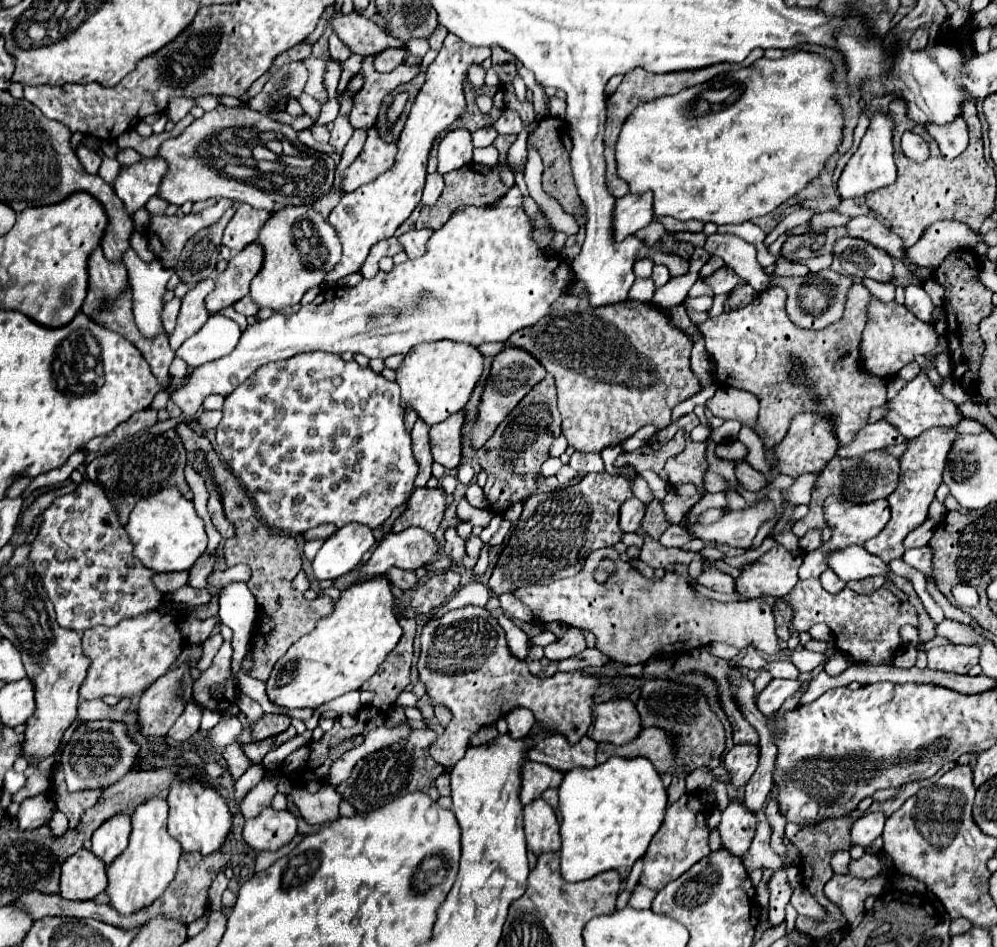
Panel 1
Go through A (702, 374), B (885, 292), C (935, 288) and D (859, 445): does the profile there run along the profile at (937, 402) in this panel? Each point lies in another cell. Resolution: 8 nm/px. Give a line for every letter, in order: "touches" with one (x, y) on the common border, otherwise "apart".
A: apart
B: apart
C: apart
D: touches (896, 427)

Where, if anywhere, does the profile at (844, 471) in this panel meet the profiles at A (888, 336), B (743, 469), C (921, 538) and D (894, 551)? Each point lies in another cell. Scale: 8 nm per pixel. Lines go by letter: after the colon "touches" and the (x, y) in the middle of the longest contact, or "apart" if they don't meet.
A: apart
B: apart
C: apart
D: touches (897, 478)

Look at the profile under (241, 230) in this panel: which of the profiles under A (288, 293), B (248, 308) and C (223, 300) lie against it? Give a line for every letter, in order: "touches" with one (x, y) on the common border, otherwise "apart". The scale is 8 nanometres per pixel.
A: touches (263, 225)
B: apart
C: touches (245, 246)

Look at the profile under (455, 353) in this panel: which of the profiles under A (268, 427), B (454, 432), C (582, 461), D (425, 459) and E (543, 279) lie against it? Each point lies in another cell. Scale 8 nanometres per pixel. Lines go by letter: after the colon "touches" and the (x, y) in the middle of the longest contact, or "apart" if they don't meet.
A: touches (399, 394)
B: touches (447, 416)
C: apart
D: touches (424, 421)
E: touches (441, 340)

